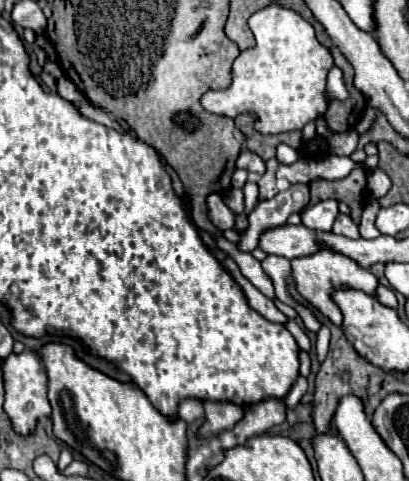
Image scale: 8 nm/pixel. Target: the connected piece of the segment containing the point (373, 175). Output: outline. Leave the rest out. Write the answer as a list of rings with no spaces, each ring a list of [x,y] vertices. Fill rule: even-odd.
[[[370,170],[368,172],[368,192],[372,198],[380,198],[390,190],[390,178],[384,170]]]

